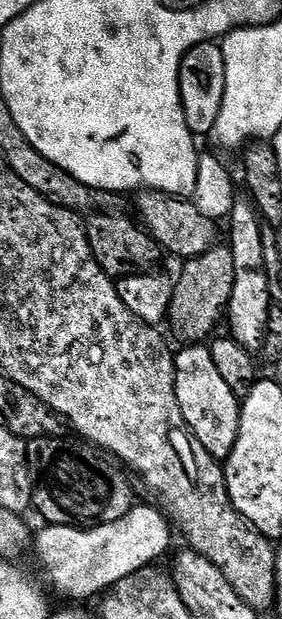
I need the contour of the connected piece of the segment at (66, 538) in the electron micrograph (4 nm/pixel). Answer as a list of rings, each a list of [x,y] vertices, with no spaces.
[[[137,504],[122,519],[94,529],[48,525],[45,533],[39,535],[38,543],[40,539],[40,551],[48,560],[49,569],[56,573],[57,583],[74,597],[92,597],[95,593],[103,594],[139,569],[159,562],[156,560],[167,551],[172,533],[168,530],[169,518],[157,509]]]

